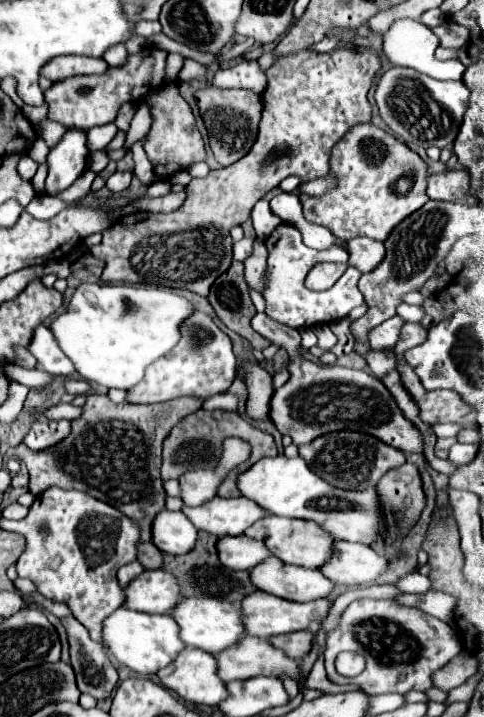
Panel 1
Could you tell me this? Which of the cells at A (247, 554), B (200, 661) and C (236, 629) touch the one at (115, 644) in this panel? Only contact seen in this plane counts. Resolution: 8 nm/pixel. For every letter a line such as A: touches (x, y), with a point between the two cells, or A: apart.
A: apart
B: touches (169, 662)
C: touches (178, 629)

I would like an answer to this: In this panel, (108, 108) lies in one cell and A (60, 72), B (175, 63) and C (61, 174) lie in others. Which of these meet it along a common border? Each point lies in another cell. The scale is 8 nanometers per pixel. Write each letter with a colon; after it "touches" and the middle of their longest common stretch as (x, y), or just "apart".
A: touches (82, 74)
B: touches (165, 66)
C: touches (76, 127)

